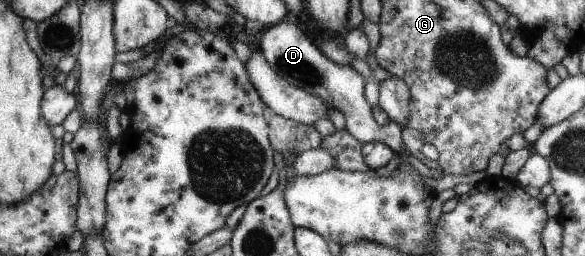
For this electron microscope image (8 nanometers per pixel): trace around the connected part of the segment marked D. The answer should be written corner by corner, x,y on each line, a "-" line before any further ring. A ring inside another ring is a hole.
284,20
277,23
258,36
258,49
263,52
268,63
274,68
280,77
284,78
294,87
303,89
324,101
330,108
337,109
345,116
346,128
357,140
363,144
370,142
383,142
392,148
396,154
405,149
402,140
400,123
390,121
387,125
376,123
374,108
364,96
364,85
366,79
354,70
352,66
341,66
328,59
318,47
306,37
300,27
292,25
292,20

